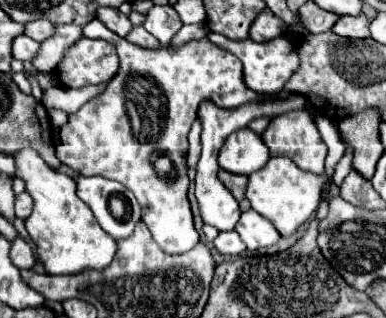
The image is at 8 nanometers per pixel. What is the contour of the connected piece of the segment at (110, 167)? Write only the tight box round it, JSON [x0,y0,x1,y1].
[57,20,293,254]

